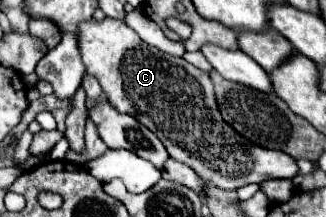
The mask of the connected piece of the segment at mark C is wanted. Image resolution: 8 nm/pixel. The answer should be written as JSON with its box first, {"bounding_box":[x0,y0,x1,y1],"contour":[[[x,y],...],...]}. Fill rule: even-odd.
{"bounding_box":[77,17,297,191],"contour":[[[105,17],[103,21],[85,21],[77,29],[83,65],[89,75],[97,77],[109,103],[141,119],[153,131],[167,153],[189,165],[199,177],[225,191],[235,191],[249,183],[265,179],[291,179],[297,175],[297,163],[283,151],[265,149],[245,141],[229,123],[221,119],[213,81],[209,73],[189,65],[181,57],[161,53],[141,41],[141,37],[123,21]]]}

